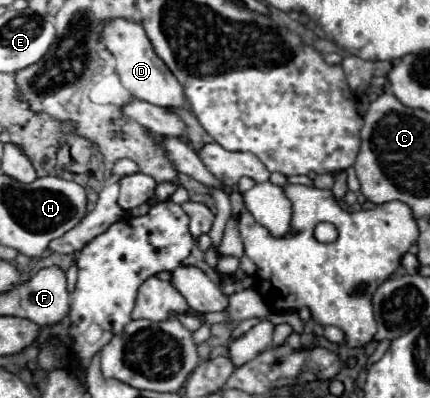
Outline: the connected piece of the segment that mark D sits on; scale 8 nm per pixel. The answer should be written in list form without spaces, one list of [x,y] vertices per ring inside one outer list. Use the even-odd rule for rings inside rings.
[[[117,19],[109,21],[105,25],[105,33],[101,35],[105,47],[115,55],[117,59],[117,75],[121,83],[141,101],[147,101],[151,105],[159,105],[165,109],[181,109],[187,107],[187,97],[179,85],[179,81],[169,73],[167,65],[153,53],[153,47],[149,45],[149,39],[145,37],[145,31],[139,23]]]

